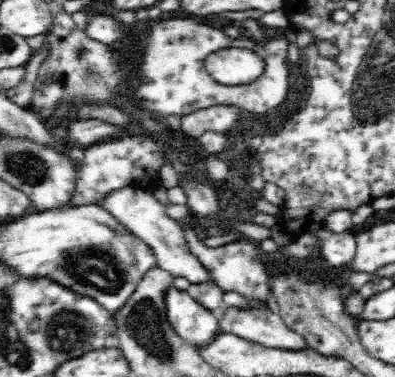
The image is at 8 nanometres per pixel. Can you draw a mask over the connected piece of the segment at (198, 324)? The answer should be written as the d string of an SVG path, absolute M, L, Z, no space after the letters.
M171 287L166 292L166 309L167 320L177 334L199 350L225 333L218 314L195 302L187 291Z

